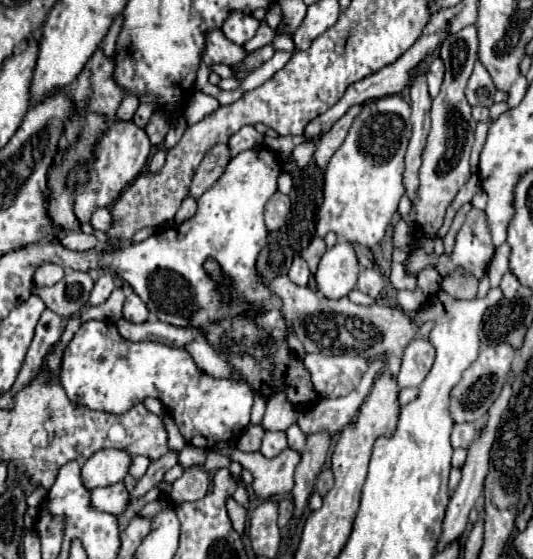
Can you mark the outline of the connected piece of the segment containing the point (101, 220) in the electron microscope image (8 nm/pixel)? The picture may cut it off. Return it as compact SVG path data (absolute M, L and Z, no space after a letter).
M97 208L91 216L91 226L95 230L107 230L111 224L111 212L107 208Z

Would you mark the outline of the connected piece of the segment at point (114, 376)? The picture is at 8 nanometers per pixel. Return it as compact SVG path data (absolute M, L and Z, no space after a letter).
M87 320L81 324L71 344L65 348L59 380L61 384L65 380L65 392L73 404L111 414L125 414L139 402L139 396L157 398L171 412L183 440L205 450L213 450L219 442L237 442L237 438L249 426L249 414L253 406L253 390L247 382L231 378L217 380L209 376L197 368L195 360L183 348L173 348L161 342L129 342L119 334L111 320Z

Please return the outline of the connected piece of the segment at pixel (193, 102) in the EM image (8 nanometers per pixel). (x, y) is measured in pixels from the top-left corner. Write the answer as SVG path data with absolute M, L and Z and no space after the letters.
M195 94L193 98L187 100L185 104L185 118L187 118L187 124L195 124L197 120L203 120L209 112L217 110L219 108L219 100L213 98L213 96L199 96Z

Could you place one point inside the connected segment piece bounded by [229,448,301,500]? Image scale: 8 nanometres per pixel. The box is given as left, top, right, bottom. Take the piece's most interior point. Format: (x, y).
(273, 477)

